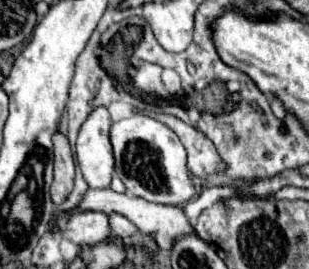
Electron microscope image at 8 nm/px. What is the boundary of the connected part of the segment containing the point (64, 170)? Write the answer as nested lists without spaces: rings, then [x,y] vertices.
[[[55,131],[53,135],[53,183],[51,183],[51,199],[55,205],[61,205],[67,195],[73,189],[73,177],[75,177],[75,165],[69,149],[69,141],[61,131]]]

